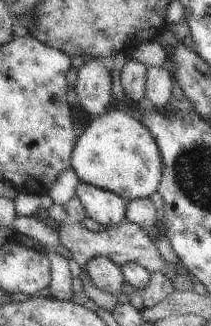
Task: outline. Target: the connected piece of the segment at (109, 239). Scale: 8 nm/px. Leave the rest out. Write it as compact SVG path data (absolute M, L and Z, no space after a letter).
M125 220L115 227L109 227L104 231L98 232L88 230L83 224L68 221L56 231L56 234L58 234L58 238L60 238L60 244L70 252L71 257L82 269L85 268L86 263L91 258L95 256L105 256L121 267L124 266L124 264L136 263L140 264L140 266L143 266L151 273L164 272L164 276L166 276L168 280L172 280L172 278L177 275L176 272L174 272L174 268L172 268L172 263L166 262L166 260L160 256L156 244L148 237L147 230L144 230L144 228L138 226L138 224L131 223L128 220Z

